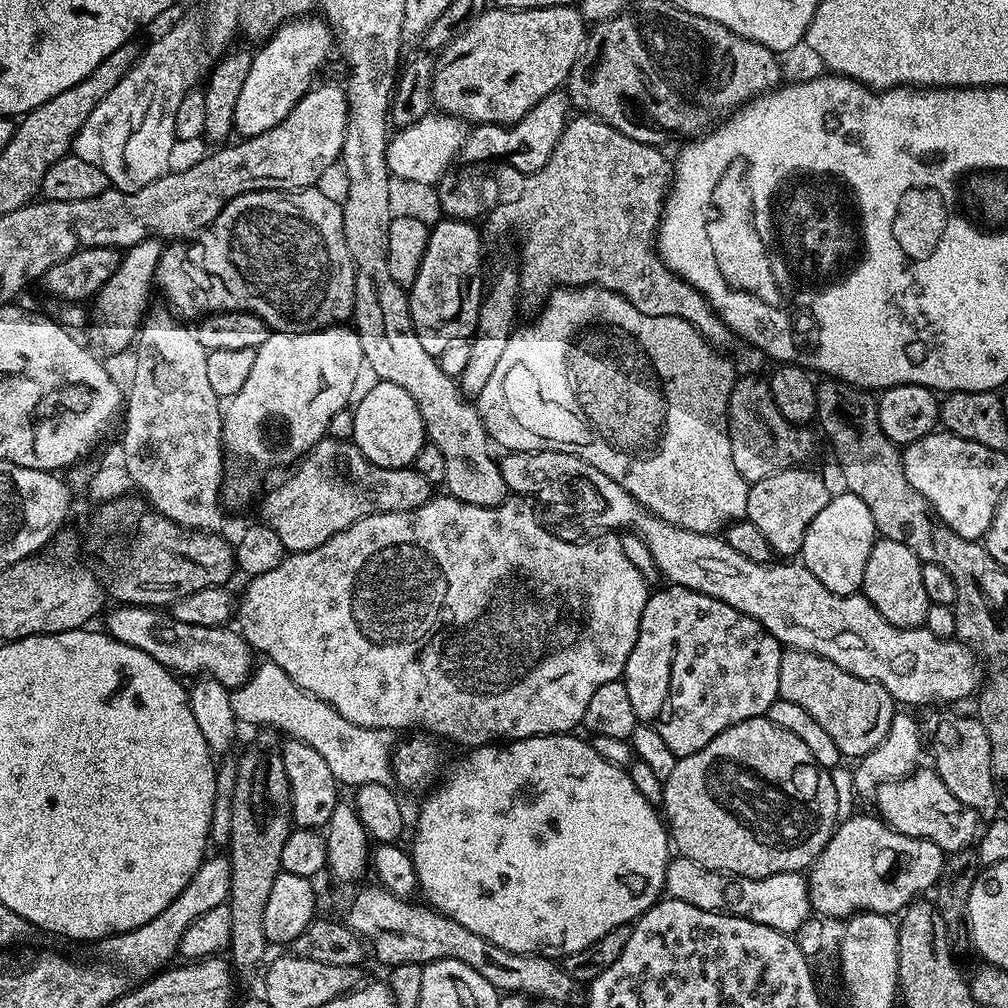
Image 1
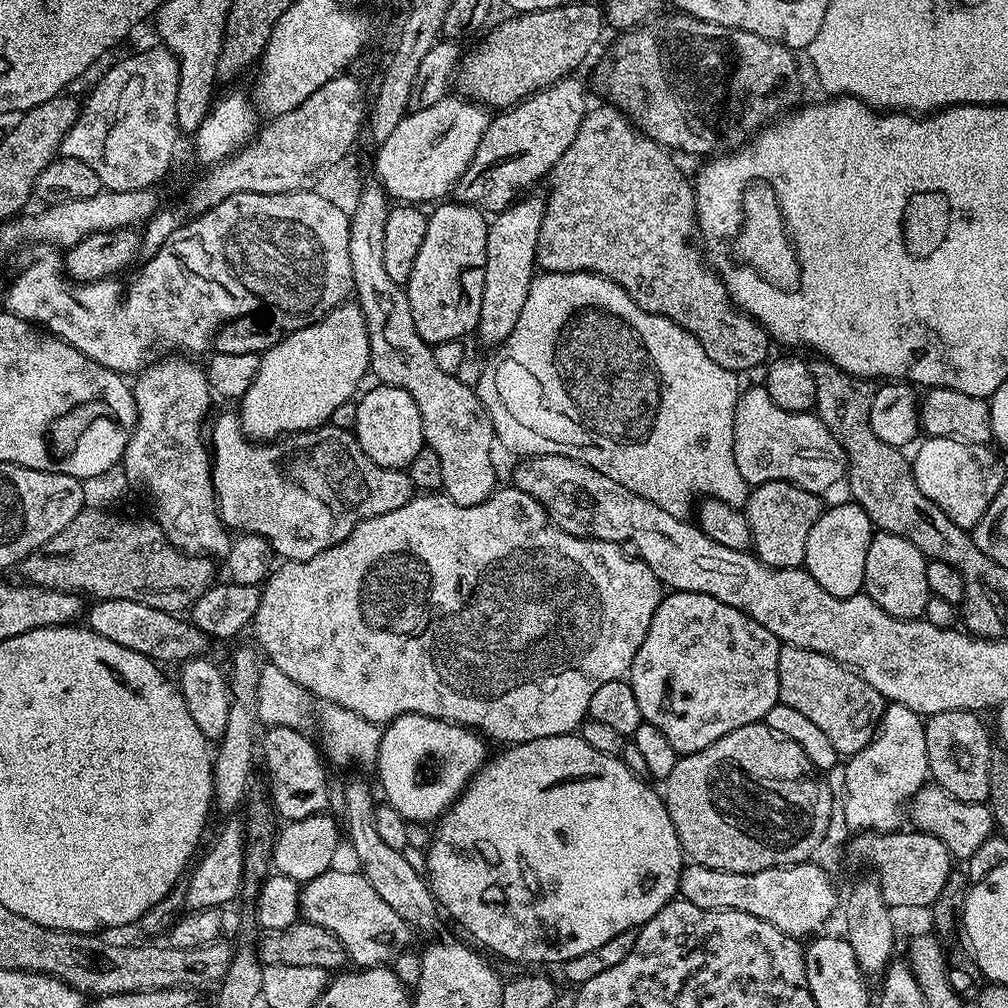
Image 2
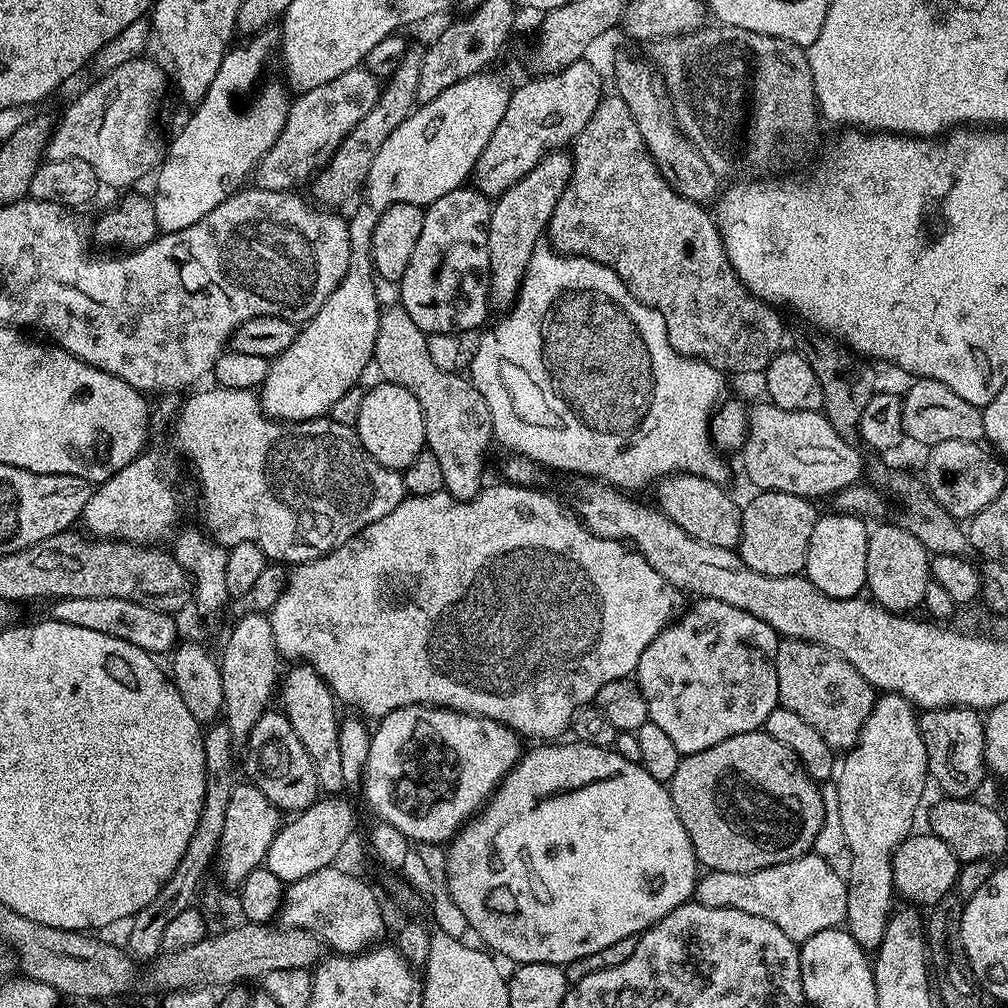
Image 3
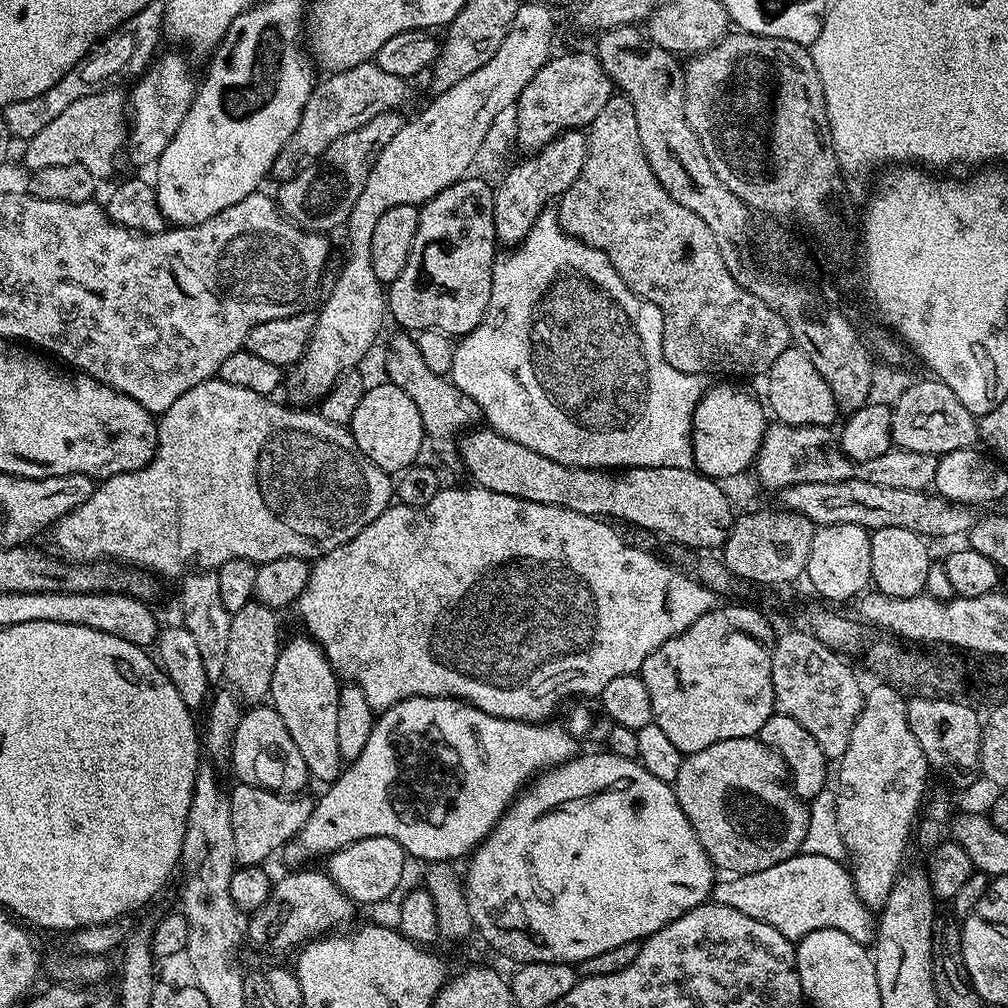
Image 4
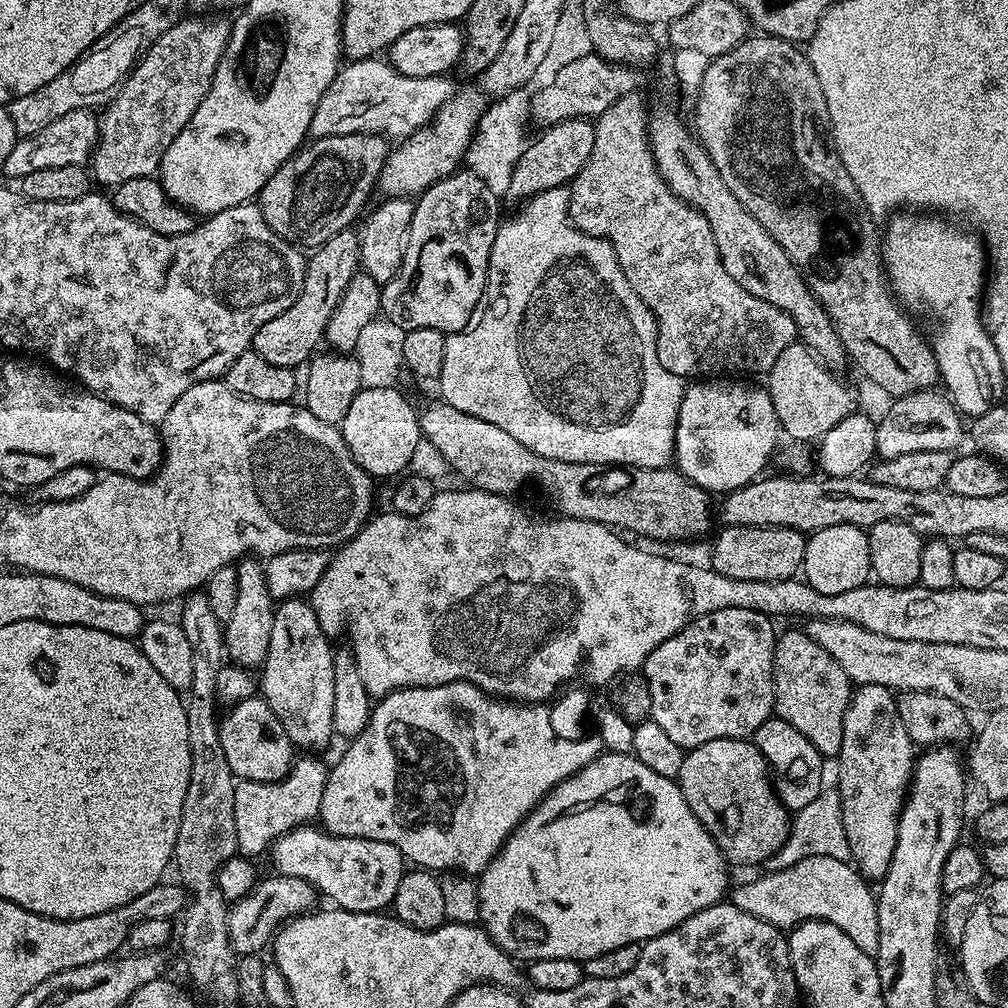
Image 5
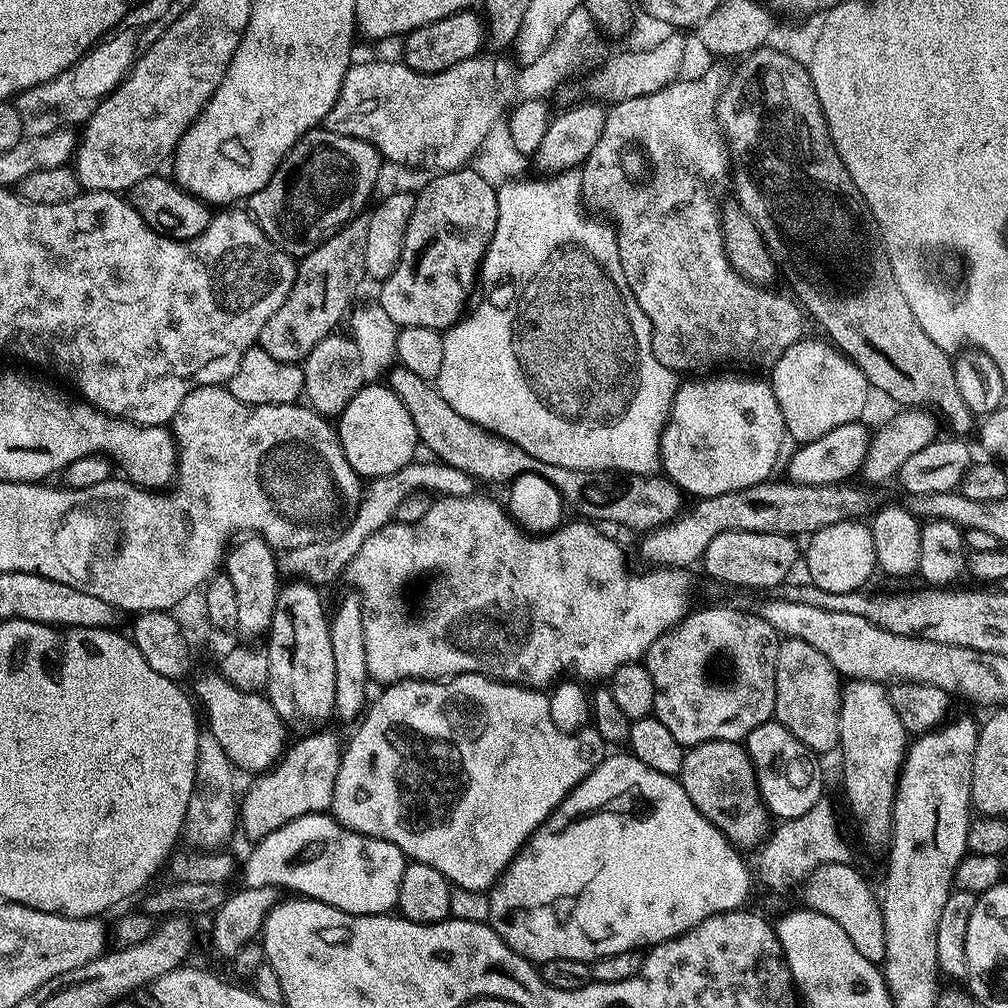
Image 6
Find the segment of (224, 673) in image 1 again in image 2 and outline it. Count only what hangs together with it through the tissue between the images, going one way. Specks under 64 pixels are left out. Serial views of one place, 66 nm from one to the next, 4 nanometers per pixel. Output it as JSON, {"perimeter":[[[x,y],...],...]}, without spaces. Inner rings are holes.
{"perimeter":[[[96,600],[93,605],[86,612],[87,627],[102,634],[102,638],[110,638],[110,642],[118,642],[118,646],[126,646],[126,650],[150,656],[157,662],[195,660],[203,653],[200,651],[210,644],[209,637],[195,624],[171,612],[154,610],[154,606],[142,606],[142,602],[125,600]]]}

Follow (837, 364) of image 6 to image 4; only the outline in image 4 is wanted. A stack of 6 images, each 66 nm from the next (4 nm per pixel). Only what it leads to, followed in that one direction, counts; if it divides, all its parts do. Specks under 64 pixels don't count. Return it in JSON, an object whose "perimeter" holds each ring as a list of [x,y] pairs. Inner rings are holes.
{"perimeter":[[[790,346],[782,354],[778,354],[774,366],[770,366],[770,370],[766,373],[767,380],[768,400],[766,399],[766,404],[771,415],[779,423],[794,426],[835,425],[838,409],[834,394],[830,394],[830,386],[826,386],[826,378],[822,378],[822,374],[814,370],[810,358],[806,358],[802,350]]]}

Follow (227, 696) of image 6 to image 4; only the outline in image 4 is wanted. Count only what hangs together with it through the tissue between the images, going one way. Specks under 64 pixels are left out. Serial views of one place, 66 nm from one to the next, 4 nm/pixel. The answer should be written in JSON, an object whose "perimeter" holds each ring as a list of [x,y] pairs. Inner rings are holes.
{"perimeter":[[[252,706],[241,715],[238,722],[237,729],[234,733],[234,740],[232,746],[232,761],[231,761],[231,775],[236,775],[235,778],[242,784],[255,784],[258,788],[264,788],[268,792],[278,792],[281,794],[300,794],[305,791],[304,788],[310,784],[310,777],[308,775],[308,768],[306,762],[302,760],[301,751],[298,750],[294,744],[293,738],[286,730],[286,725],[282,722],[273,707]]]}

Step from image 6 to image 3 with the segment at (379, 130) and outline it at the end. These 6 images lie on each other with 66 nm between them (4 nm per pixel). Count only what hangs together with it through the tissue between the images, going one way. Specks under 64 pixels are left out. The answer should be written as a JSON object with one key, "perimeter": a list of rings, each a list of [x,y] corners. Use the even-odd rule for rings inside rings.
{"perimeter":[[[361,66],[354,70],[346,70],[346,74],[338,74],[334,82],[326,82],[326,86],[318,86],[309,92],[301,92],[291,101],[286,118],[286,126],[282,126],[282,134],[278,134],[278,140],[256,165],[254,173],[255,187],[265,188],[271,192],[287,192],[299,189],[299,184],[307,185],[315,177],[318,169],[332,157],[338,150],[340,143],[370,114],[374,102],[380,97],[381,81],[372,76]]]}

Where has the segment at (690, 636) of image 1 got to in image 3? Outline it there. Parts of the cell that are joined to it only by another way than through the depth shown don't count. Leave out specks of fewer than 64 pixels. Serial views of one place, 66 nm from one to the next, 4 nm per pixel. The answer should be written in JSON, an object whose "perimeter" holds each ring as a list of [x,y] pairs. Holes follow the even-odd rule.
{"perimeter":[[[697,599],[674,622],[662,629],[642,650],[634,679],[646,698],[646,710],[651,724],[658,726],[678,746],[681,756],[698,754],[734,738],[734,734],[746,734],[763,729],[766,718],[778,707],[778,674],[776,655],[781,637],[762,618],[738,610],[738,606],[726,606],[726,602]]]}

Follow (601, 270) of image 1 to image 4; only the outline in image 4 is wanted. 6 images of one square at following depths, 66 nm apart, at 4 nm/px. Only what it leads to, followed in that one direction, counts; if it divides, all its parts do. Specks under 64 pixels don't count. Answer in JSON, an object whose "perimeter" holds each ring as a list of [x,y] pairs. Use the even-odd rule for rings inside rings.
{"perimeter":[[[613,94],[587,126],[586,135],[588,153],[582,174],[578,174],[574,186],[558,201],[560,229],[586,246],[602,250],[629,290],[662,310],[665,325],[670,326],[671,351],[673,348],[678,355],[685,356],[682,361],[685,369],[713,372],[716,378],[763,377],[770,366],[774,366],[778,354],[792,344],[790,330],[762,298],[754,298],[750,290],[738,286],[730,270],[726,270],[726,262],[722,262],[710,226],[706,226],[698,214],[686,210],[686,206],[678,206],[678,202],[662,190],[658,178],[654,178],[654,170],[650,170],[650,162],[646,162],[646,154],[642,154],[634,106],[630,106],[623,94]]]}

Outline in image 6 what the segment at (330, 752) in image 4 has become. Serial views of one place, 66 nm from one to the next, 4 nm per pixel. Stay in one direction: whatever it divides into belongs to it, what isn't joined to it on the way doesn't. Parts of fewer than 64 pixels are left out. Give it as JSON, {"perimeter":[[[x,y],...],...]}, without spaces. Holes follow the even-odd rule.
{"perimeter":[[[290,580],[279,587],[276,608],[267,633],[268,678],[264,692],[289,729],[317,731],[335,713],[334,654],[331,653],[329,615],[315,585]]]}

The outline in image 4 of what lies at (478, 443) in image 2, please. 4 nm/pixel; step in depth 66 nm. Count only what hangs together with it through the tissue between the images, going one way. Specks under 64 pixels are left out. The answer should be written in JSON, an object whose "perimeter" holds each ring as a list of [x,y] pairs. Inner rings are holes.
{"perimeter":[[[408,334],[400,335],[404,336],[396,336],[389,342],[388,353],[384,356],[387,383],[410,394],[414,406],[418,406],[420,411],[427,443],[436,447],[436,452],[444,459],[446,467],[459,469],[461,463],[458,455],[458,434],[467,433],[481,423],[478,402],[462,394],[462,390],[458,390],[458,386],[454,386],[448,376],[439,376],[427,369],[426,362],[422,362],[422,354],[418,354],[415,339]]]}

